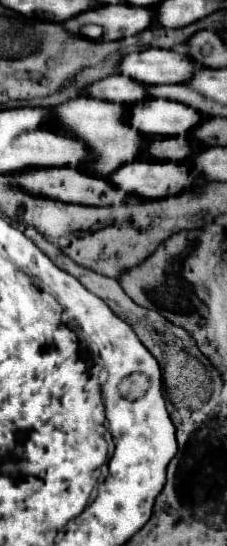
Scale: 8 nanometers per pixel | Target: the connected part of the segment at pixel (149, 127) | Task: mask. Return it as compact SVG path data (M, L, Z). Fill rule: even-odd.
M142 99L128 107L130 127L138 127L138 131L148 137L186 135L204 119L198 111L166 99Z

